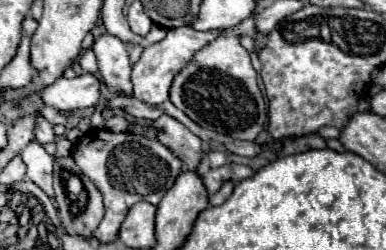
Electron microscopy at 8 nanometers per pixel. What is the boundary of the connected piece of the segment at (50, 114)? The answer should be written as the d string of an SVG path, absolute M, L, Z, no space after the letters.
M41 105L39 107L39 111L41 111L41 115L49 121L49 123L61 123L61 125L65 125L65 115L61 115L59 111L55 111L53 107L49 107L49 105Z

